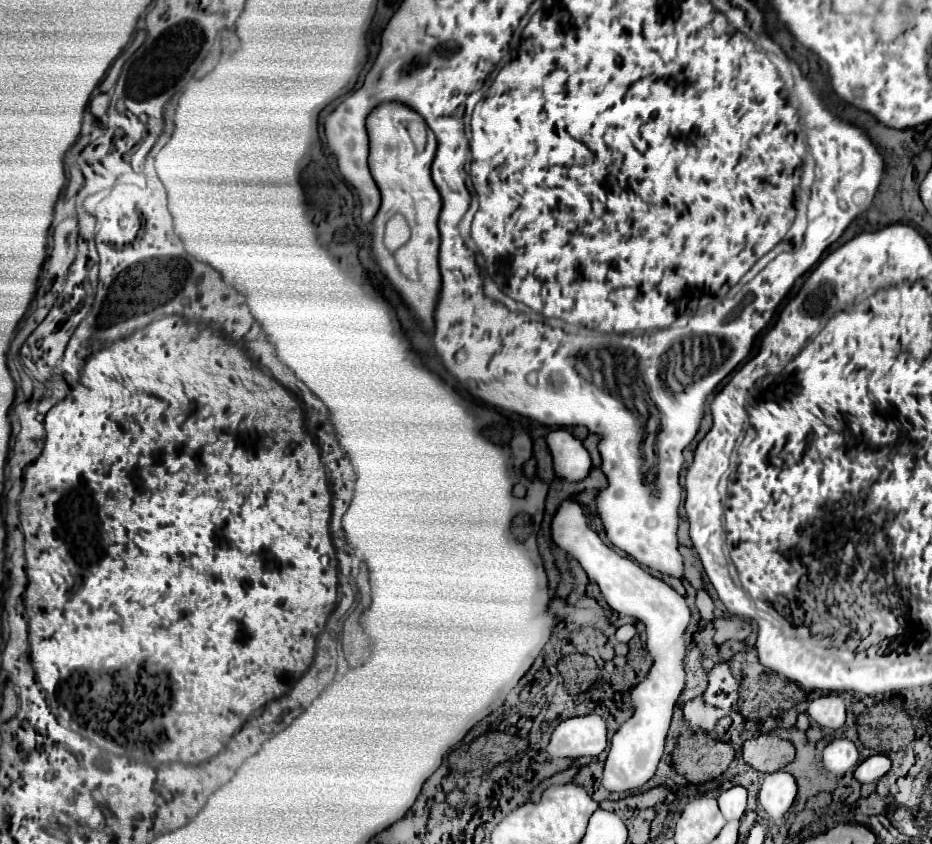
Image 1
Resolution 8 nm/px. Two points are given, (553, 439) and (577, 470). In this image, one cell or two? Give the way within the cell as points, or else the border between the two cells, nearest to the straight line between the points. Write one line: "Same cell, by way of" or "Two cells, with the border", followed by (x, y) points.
Same cell, by way of (567, 454)

